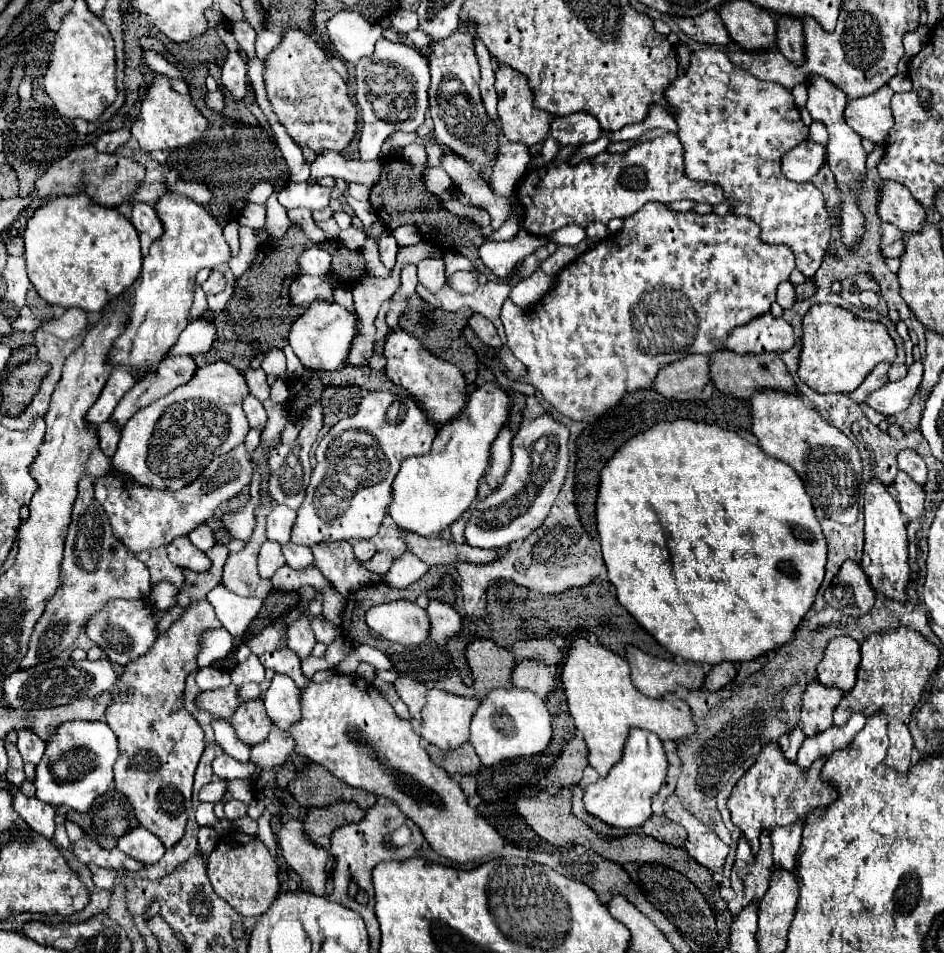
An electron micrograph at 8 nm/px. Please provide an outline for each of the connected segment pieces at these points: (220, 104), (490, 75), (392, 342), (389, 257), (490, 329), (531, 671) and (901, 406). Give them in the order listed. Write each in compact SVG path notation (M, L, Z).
M216 89L214 93L208 93L206 95L206 103L208 103L208 107L212 107L214 111L220 113L224 109L224 93L220 89Z
M476 39L476 53L478 53L478 61L480 61L480 71L482 71L482 79L480 79L480 95L482 95L482 103L486 107L488 117L492 119L494 125L500 127L500 117L496 111L496 89L494 89L494 65L492 65L492 55L490 51L484 47L484 43L478 43L480 39Z
M394 327L384 343L384 357L386 357L386 373L392 383L404 387L424 409L430 421L434 423L448 423L460 415L466 405L466 381L462 371L438 357L432 357L418 339L406 333L402 327Z
M384 231L378 239L378 247L380 247L380 259L384 259L384 265L388 269L392 269L396 263L396 253L398 253L398 243L394 235L390 231Z
M474 313L474 315L468 319L468 325L470 325L472 331L482 339L482 343L486 343L486 345L494 347L496 351L500 351L502 341L500 341L500 337L498 337L496 327L492 325L492 321L488 321L488 319L486 319L484 315L480 315L480 313Z
M526 659L516 663L516 667L512 669L512 685L528 687L538 697L546 697L556 687L556 679L552 667L544 661Z
M916 361L910 369L908 375L900 381L890 381L884 387L880 387L878 391L874 391L866 403L880 411L882 415L898 415L902 411L908 409L912 397L916 395L918 387L922 383L922 363Z

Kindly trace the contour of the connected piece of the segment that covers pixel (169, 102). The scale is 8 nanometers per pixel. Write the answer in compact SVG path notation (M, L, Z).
M158 73L152 77L152 81L144 91L140 113L130 131L144 151L156 151L156 149L184 147L200 139L206 127L208 127L208 119L196 109L196 105L192 103L192 97L176 93L170 85L170 77Z

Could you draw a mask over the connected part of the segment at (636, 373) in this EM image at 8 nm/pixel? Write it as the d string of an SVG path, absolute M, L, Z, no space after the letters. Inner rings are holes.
M650 201L640 211L636 211L634 215L624 219L624 227L622 227L620 233L608 235L606 239L596 243L592 249L582 253L578 259L574 259L570 265L566 265L556 275L556 287L550 293L546 293L536 305L528 307L528 309L520 309L518 305L512 303L510 297L504 301L504 305L502 305L502 323L504 323L504 329L506 329L508 345L510 345L512 353L528 369L528 373L524 377L520 377L520 381L530 383L534 389L538 389L542 393L542 397L550 403L550 407L554 407L560 415L564 415L568 419L581 421L600 417L602 413L612 409L622 399L624 393L650 387L662 365L668 365L668 363L672 363L676 359L682 359L684 355L690 355L690 353L710 355L710 353L722 349L728 335L730 335L730 331L736 325L744 325L752 317L758 317L758 315L770 311L770 303L776 299L776 287L782 281L788 281L792 269L796 267L794 261L796 261L794 253L788 245L772 245L772 243L762 241L760 239L760 225L756 225L748 217L734 215L732 211L728 211L726 215L716 215L716 213L698 215L694 211L680 213L680 211L672 211L666 203L652 203Z

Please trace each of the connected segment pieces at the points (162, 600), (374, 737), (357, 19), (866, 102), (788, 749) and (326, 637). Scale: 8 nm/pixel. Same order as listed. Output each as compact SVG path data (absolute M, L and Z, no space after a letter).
M160 583L156 587L152 587L150 593L150 603L154 609L168 609L174 605L174 595L176 595L176 587L172 587L170 583Z
M338 675L326 683L310 681L306 689L300 689L300 705L302 705L300 721L290 725L288 729L288 733L296 743L294 751L300 757L306 757L326 767L332 775L336 775L350 787L360 787L374 795L392 799L396 807L420 827L430 847L446 859L452 859L456 863L482 861L502 849L504 839L498 835L498 831L492 825L488 825L486 819L482 819L476 809L468 805L460 785L428 757L426 749L420 745L420 737L412 721L400 719L392 709L392 705L382 695L378 695L378 691L362 677Z
M340 11L336 13L332 19L328 19L328 35L332 37L332 49L336 53L340 53L342 59L346 59L348 63L358 63L364 55L372 55L374 51L374 37L384 37L386 27L378 25L378 23L368 23L360 13L354 11Z
M884 85L876 93L852 99L846 105L846 123L864 139L872 143L884 143L888 129L892 127L892 113L890 113L890 99L894 91Z
M798 725L798 727L794 727L790 733L784 733L784 735L780 735L780 739L778 739L778 745L782 747L782 751L784 751L784 757L788 757L788 761L796 761L796 753L798 753L798 749L800 749L800 743L804 741L804 731L802 731L802 727Z
M308 615L312 617L312 629L314 629L314 635L316 635L316 641L320 641L320 643L324 643L324 645L328 645L328 643L332 643L334 639L336 639L336 629L334 629L334 625L332 623L328 623L328 621L324 621L324 619L316 618L312 615Z

